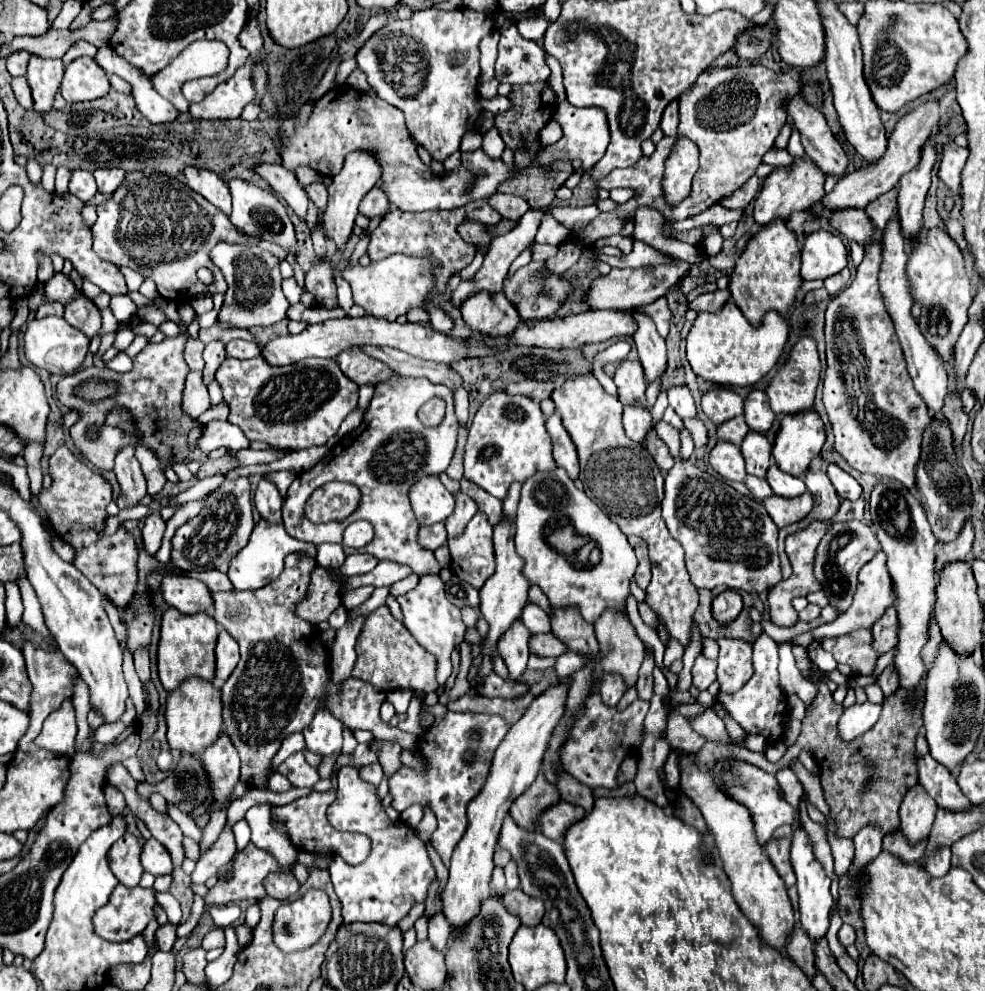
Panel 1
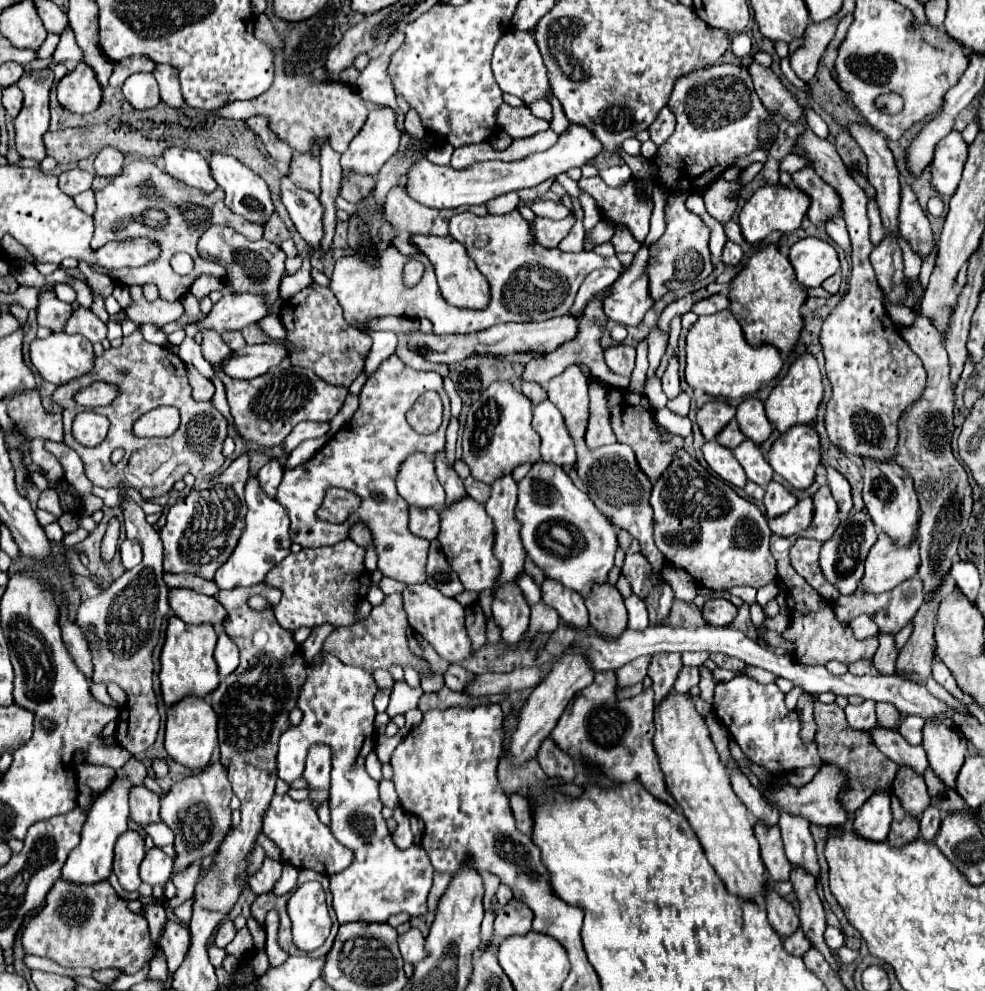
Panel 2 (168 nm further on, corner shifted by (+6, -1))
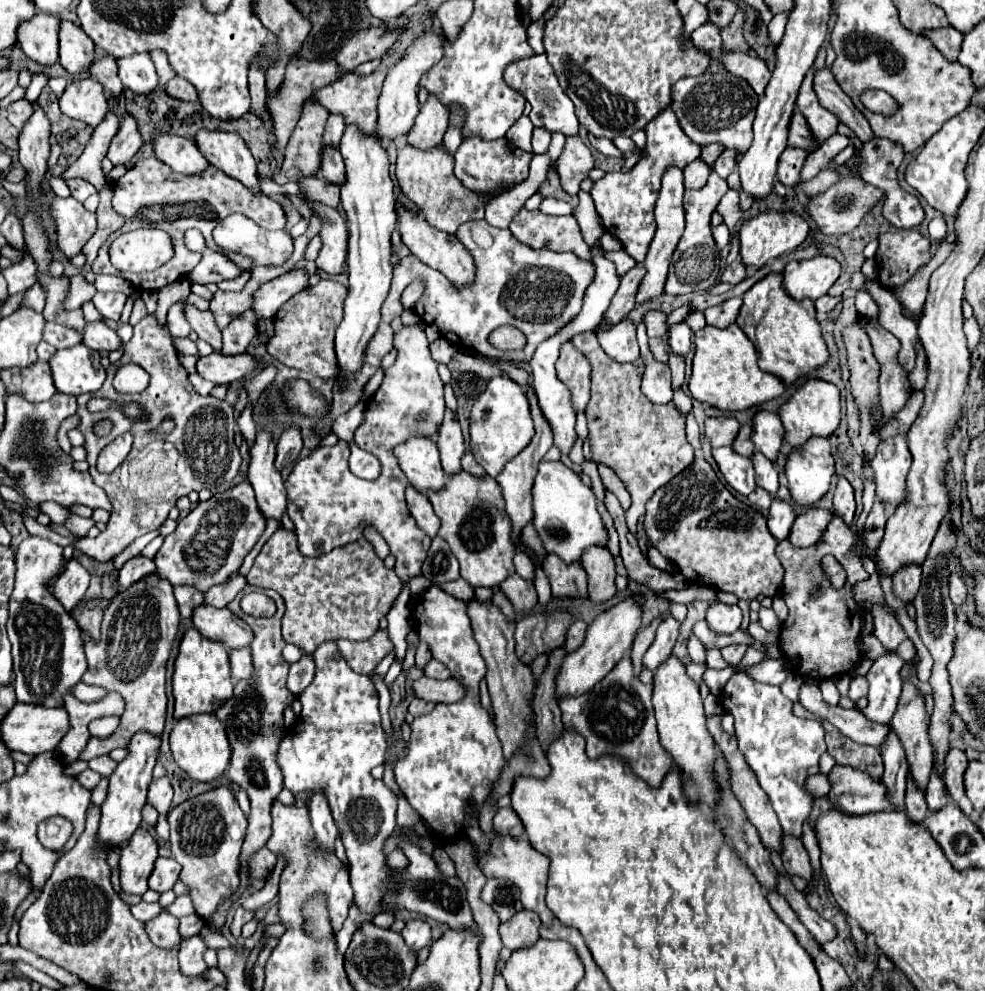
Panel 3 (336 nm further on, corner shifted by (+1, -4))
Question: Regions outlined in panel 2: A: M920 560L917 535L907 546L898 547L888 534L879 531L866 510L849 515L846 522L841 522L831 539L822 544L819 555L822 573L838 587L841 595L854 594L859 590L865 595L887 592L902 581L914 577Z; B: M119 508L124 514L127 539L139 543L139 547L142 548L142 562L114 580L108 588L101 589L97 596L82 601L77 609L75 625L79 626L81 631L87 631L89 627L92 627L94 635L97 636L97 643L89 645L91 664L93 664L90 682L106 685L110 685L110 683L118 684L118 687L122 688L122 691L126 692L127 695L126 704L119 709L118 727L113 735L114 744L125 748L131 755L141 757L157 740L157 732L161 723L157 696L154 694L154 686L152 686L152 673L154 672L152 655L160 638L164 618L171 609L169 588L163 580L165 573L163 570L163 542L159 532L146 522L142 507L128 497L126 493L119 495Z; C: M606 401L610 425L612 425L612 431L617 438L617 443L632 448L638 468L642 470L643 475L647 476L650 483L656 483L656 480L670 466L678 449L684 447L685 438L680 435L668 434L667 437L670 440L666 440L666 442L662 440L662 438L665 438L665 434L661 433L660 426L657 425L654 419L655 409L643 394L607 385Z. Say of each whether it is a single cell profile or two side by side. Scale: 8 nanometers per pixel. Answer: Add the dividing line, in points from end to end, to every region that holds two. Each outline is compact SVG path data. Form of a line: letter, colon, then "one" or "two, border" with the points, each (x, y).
A: two, border (879, 531), (876, 541), (865, 557), (864, 571), (858, 586), (859, 589)
B: one
C: one

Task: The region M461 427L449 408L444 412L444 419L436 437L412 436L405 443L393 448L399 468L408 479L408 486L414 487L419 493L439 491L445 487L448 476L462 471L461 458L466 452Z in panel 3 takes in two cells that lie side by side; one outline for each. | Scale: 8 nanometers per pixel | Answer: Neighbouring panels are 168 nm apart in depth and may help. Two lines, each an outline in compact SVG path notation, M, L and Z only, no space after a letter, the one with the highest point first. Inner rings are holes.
M449 408L444 412L444 419L436 438L440 462L447 476L462 471L461 458L466 452L461 427Z
M412 436L393 448L399 468L408 479L408 486L419 493L439 491L448 476L443 471L436 438Z

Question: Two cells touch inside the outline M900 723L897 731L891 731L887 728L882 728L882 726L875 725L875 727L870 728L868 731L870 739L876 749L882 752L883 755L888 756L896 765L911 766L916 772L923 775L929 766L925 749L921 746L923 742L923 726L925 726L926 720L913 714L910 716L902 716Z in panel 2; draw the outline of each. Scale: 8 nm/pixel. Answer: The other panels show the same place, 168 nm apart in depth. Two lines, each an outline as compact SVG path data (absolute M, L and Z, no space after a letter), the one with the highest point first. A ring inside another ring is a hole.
M916 715L902 716L898 732L902 735L909 744L921 745L923 742L923 726L926 724L924 718Z
M875 725L869 729L868 734L876 749L888 756L896 765L911 766L921 775L929 766L925 749L921 745L909 744L900 732Z

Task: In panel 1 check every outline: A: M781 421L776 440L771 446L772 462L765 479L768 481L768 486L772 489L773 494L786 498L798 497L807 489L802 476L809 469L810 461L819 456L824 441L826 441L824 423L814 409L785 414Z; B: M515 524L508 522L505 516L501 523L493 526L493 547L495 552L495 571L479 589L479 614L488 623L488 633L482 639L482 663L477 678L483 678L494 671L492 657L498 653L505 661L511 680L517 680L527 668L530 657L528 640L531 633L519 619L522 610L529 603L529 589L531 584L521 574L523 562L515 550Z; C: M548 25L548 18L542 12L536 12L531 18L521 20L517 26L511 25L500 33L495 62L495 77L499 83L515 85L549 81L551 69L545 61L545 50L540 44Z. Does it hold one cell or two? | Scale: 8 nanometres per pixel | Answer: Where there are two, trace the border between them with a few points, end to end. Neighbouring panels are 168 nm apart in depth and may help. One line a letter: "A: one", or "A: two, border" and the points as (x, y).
A: two, border (772, 461), (789, 474), (801, 477)
B: two, border (518, 619), (499, 637), (496, 644), (497, 650)
C: two, border (517, 26), (517, 32), (523, 38), (539, 43)

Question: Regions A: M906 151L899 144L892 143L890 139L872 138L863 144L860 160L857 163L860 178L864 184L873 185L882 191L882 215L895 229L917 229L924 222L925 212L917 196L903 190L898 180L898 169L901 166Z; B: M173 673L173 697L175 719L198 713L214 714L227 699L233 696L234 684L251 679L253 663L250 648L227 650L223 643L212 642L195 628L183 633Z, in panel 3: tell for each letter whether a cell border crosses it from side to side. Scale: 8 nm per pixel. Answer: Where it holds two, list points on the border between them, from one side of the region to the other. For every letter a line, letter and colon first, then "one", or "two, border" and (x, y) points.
A: one
B: two, border (229, 651), (229, 670), (235, 682)

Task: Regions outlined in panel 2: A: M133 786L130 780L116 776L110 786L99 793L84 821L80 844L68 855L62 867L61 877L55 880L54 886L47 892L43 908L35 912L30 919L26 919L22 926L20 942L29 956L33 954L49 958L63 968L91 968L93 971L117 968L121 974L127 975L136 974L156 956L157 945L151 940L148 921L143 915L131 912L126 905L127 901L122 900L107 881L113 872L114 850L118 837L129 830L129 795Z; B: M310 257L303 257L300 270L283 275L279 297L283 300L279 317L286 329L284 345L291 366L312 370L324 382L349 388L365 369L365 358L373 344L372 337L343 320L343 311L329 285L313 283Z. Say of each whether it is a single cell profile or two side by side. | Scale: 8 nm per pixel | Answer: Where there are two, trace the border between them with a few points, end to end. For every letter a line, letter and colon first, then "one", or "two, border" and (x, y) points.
A: two, border (61, 877), (73, 883), (86, 884), (95, 883), (102, 879), (106, 880)
B: two, border (312, 283), (297, 291), (283, 300)

